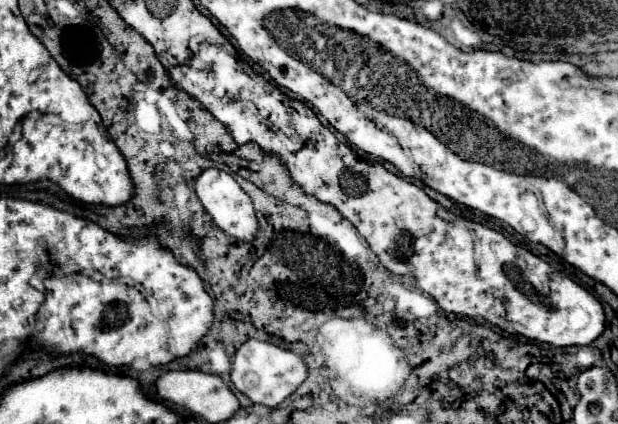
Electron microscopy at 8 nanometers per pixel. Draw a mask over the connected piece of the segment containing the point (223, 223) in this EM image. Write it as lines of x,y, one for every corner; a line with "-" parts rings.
206,169
206,171
202,171
196,179
194,188
200,202
206,209
206,213
214,219
214,223
222,231
234,235
240,241
254,239
254,235
258,231
258,223
256,223
252,201
242,191
242,187
226,171
220,171
220,169

